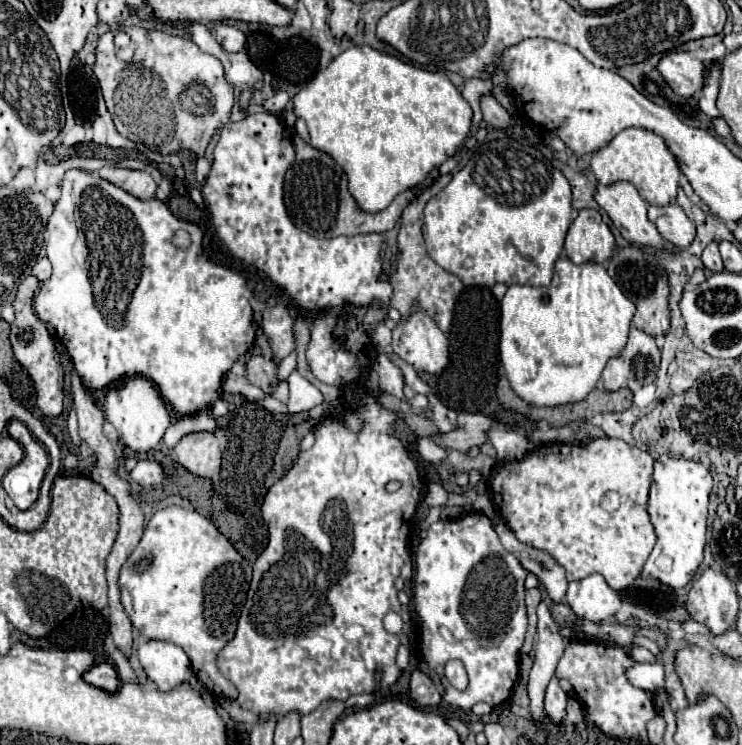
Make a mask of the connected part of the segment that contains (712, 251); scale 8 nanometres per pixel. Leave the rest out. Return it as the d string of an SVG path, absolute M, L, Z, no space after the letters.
M711 241L705 249L703 249L703 265L707 269L711 269L713 273L721 273L723 271L723 261L721 261L721 255L719 255L719 245L717 241Z

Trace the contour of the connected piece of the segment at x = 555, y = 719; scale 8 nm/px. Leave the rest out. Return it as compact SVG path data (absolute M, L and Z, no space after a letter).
M553 677L549 687L547 687L547 693L545 693L545 711L547 711L547 717L551 719L551 723L555 723L555 725L563 723L563 719L565 719L565 703L567 703L567 695L559 687L557 677Z

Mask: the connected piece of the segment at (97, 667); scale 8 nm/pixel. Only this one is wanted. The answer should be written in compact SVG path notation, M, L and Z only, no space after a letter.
M101 657L101 659L83 675L83 679L85 679L87 683L91 683L93 687L99 687L99 689L103 689L103 691L107 691L107 693L115 693L115 691L119 689L119 685L121 685L119 675L117 675L113 663L111 663L109 659L105 659L105 657Z

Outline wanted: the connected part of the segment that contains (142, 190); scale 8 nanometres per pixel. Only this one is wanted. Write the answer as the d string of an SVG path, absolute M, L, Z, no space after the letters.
M103 167L99 177L121 187L129 195L137 199L153 199L157 183L151 179L147 171L131 171L131 169L117 169L117 167Z

